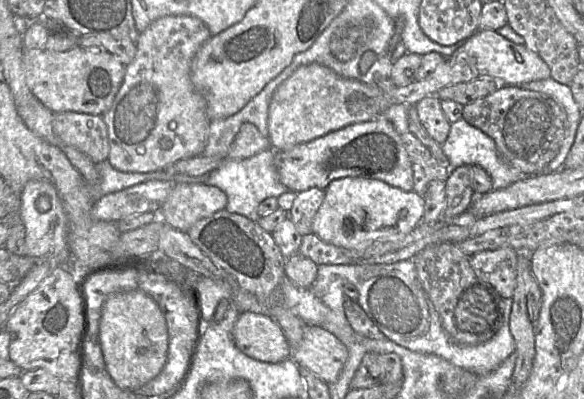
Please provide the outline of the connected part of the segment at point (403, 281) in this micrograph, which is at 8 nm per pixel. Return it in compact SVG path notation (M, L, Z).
M402 260L392 264L374 264L367 262L357 262L352 264L323 264L318 266L318 279L311 286L315 294L314 301L309 301L304 305L304 309L313 309L333 307L340 316L340 309L344 309L346 295L343 292L343 286L346 283L353 284L359 297L358 305L365 311L367 316L373 321L376 327L391 341L401 345L411 351L435 354L456 367L470 370L477 375L485 375L494 371L502 364L515 350L515 340L510 331L510 315L512 310L512 299L502 298L500 306L503 312L503 323L497 333L487 342L479 345L460 345L450 340L442 328L440 317L432 302L424 291L419 280L415 263L413 260Z

